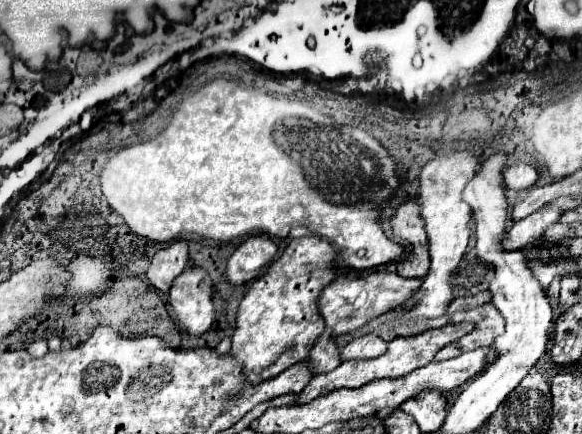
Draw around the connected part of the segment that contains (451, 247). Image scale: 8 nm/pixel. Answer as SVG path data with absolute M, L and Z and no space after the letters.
M461 151L461 153L437 157L423 167L423 171L419 175L419 179L421 179L419 203L421 203L421 217L425 219L425 229L427 229L427 237L429 237L431 269L429 269L427 277L423 279L421 299L409 309L395 309L395 311L387 313L385 321L375 329L375 333L383 341L389 343L391 339L395 339L397 335L393 331L401 325L415 325L419 319L437 319L437 317L445 315L451 301L455 299L449 279L467 251L467 243L469 243L469 235L471 235L469 221L473 217L471 207L463 201L463 189L471 181L471 177L475 177L477 165L479 165L477 157L473 157L467 151Z

